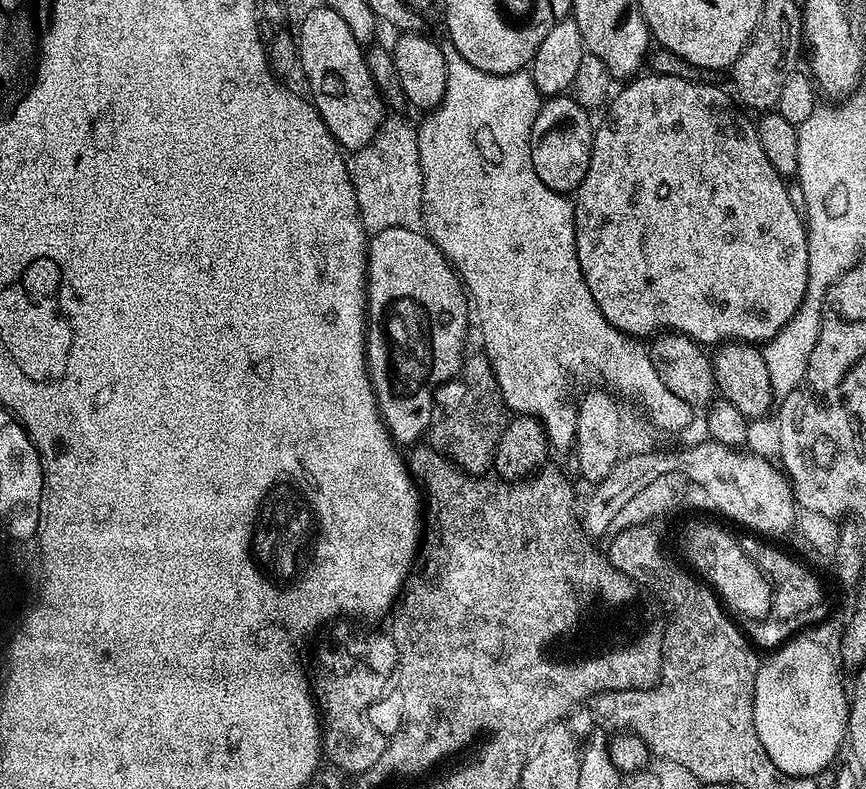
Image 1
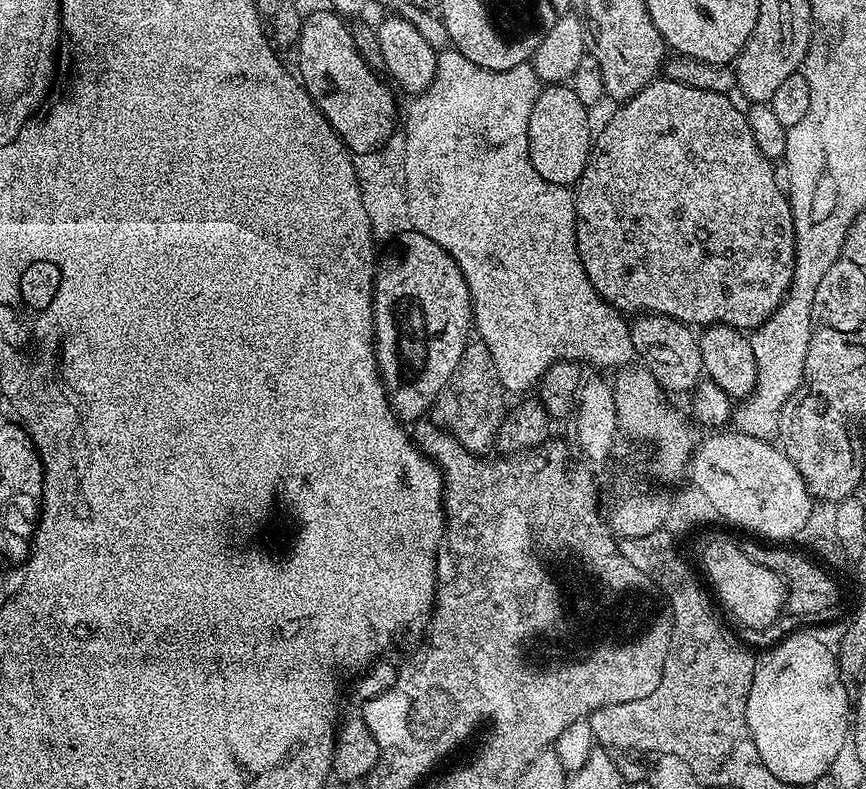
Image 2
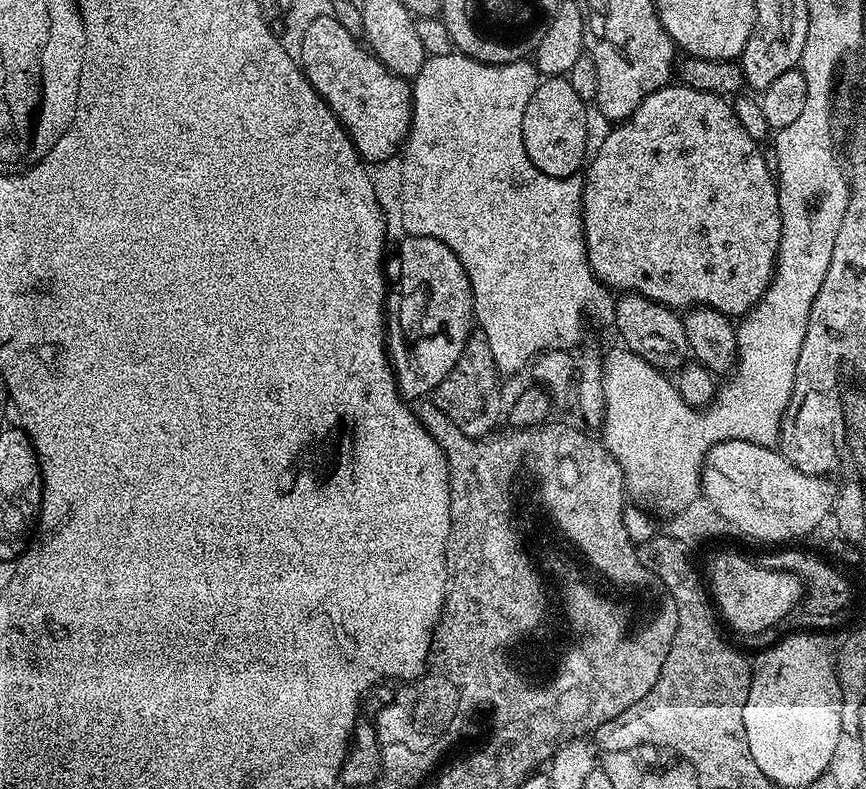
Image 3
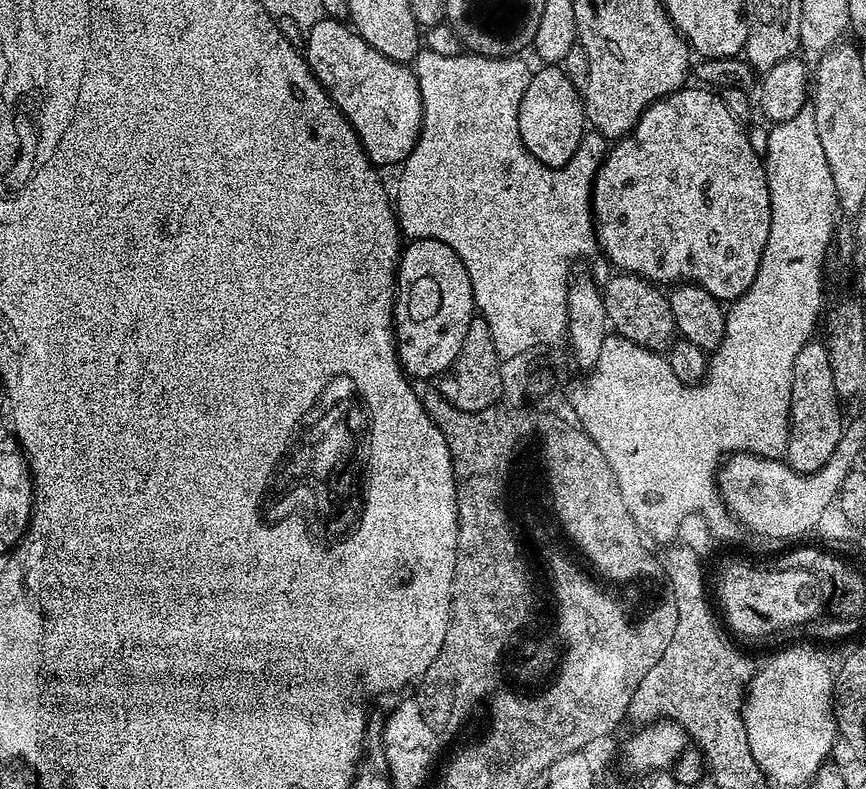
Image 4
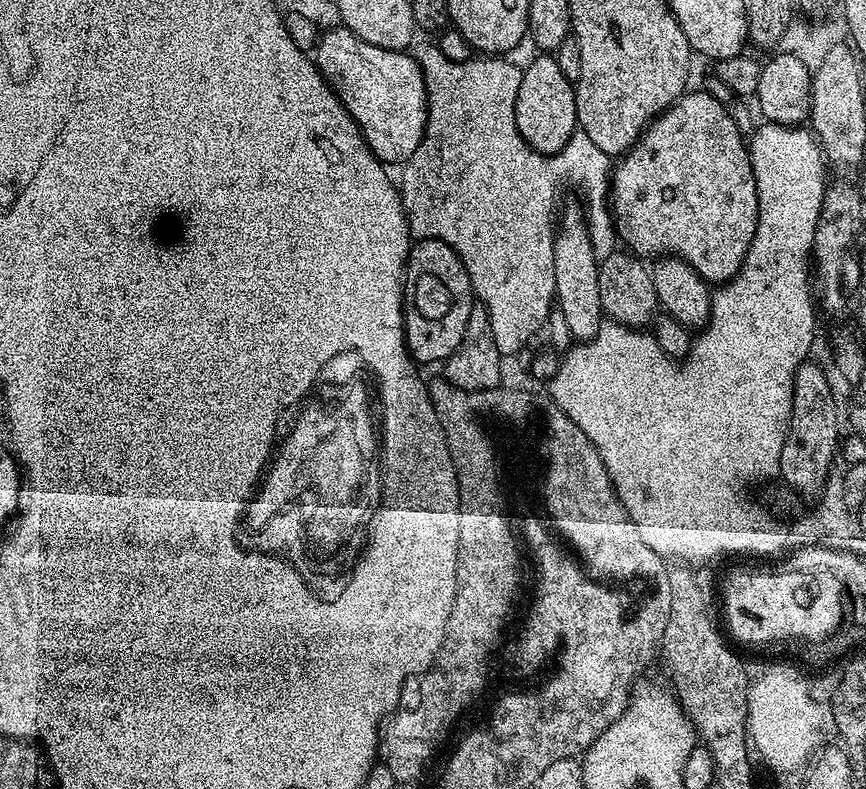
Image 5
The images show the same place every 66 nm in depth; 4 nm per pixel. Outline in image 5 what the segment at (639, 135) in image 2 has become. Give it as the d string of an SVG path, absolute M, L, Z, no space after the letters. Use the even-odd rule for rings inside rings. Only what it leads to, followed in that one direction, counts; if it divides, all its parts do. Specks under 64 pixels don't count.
M703 90L685 91L684 95L676 101L675 104L657 116L655 121L648 125L637 140L634 147L628 149L623 156L615 161L612 169L612 179L610 181L610 203L612 206L612 214L614 217L614 227L618 233L619 239L624 240L629 249L635 255L641 258L664 258L672 257L684 260L692 267L703 280L711 282L713 285L719 286L732 279L740 268L744 265L744 255L748 253L750 242L756 233L758 226L758 218L760 217L760 191L756 188L756 179L754 178L754 170L750 162L750 154L748 153L748 145L746 136L740 133L740 128L736 125L734 117L728 113L729 109L722 102L718 102L710 93Z

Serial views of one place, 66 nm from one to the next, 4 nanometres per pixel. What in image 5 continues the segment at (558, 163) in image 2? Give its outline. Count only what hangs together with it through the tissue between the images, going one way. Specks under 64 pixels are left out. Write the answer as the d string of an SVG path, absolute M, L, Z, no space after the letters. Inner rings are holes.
M536 55L540 56L534 57L522 68L522 86L518 86L518 98L514 102L514 122L518 134L522 134L532 151L552 156L555 152L565 151L572 131L577 131L576 89L573 80L562 74L555 55Z

